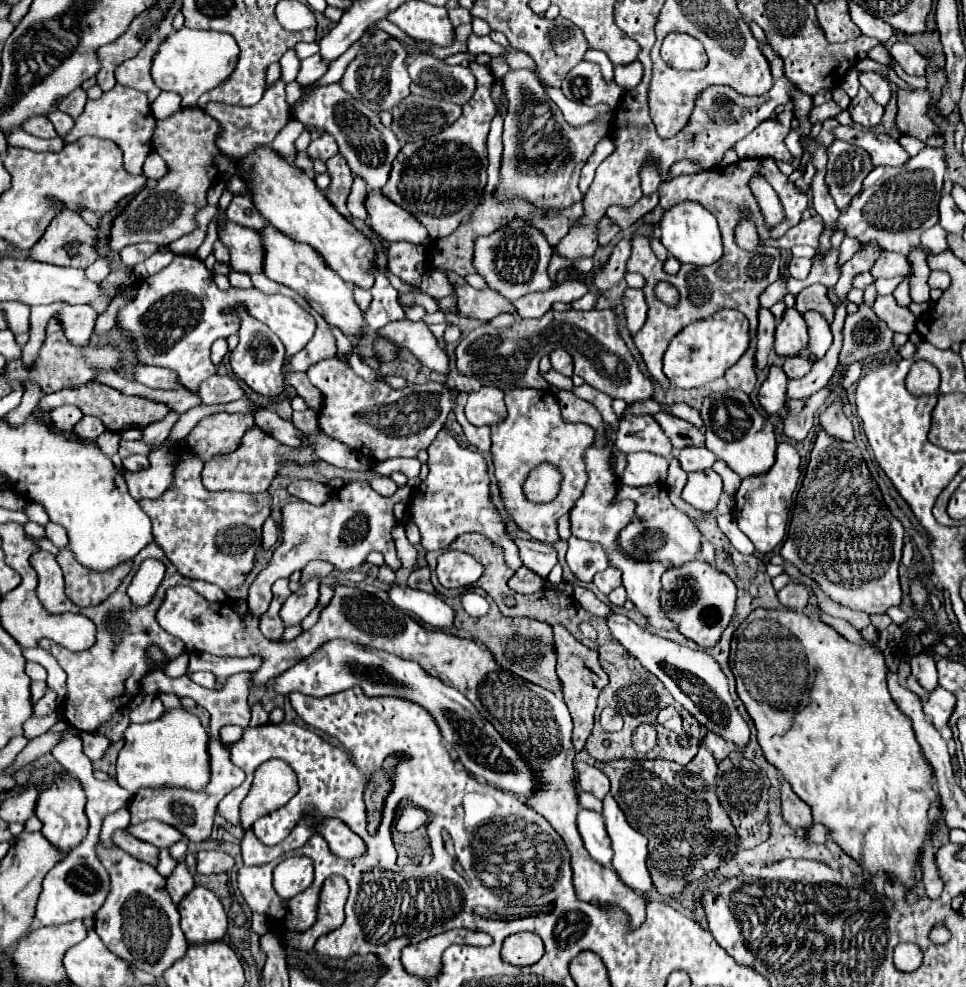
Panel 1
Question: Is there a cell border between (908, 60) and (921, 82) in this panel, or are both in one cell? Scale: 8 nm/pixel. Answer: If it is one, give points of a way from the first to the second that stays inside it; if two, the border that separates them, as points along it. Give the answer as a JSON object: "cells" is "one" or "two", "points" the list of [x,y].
{"cells":"two","points":[[896,63],[902,67],[903,71],[905,71],[907,75],[926,76]]}

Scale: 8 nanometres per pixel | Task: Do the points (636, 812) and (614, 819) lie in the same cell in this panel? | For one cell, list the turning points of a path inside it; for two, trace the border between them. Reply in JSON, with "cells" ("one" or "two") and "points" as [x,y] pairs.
{"cells":"two","points":[[610,792],[623,810],[627,821],[633,826],[633,829],[639,831],[648,839],[646,864],[654,888]]}

